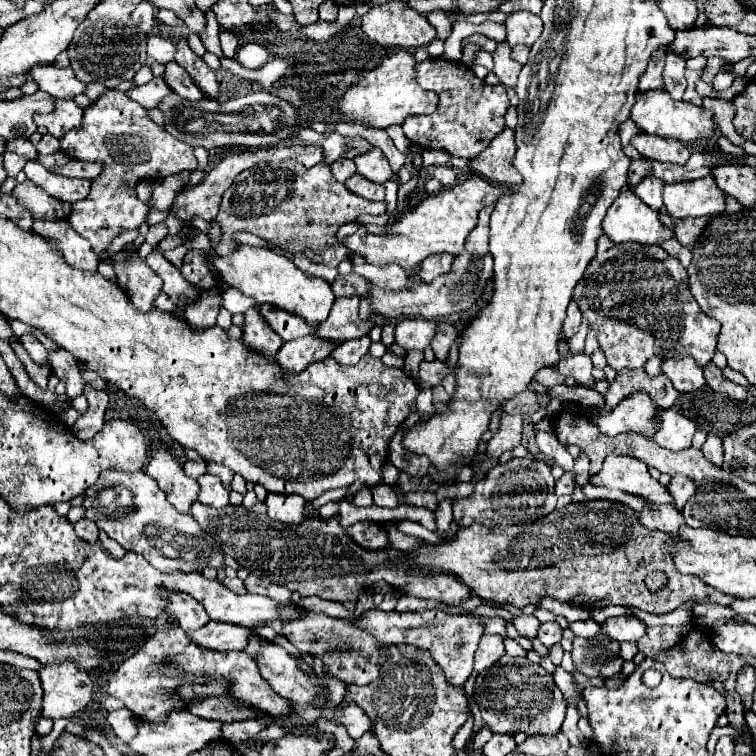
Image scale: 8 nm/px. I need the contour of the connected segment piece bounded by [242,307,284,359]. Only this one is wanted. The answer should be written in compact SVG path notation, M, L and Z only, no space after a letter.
M250 307L244 315L246 315L246 323L244 323L242 343L250 351L256 351L258 355L264 355L266 359L274 359L274 355L278 353L278 349L284 343L280 335L276 335L268 327L268 323L264 323L264 319L260 319L260 313L256 311L256 307Z

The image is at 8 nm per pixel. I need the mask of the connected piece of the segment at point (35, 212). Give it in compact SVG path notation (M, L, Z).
M32 181L18 183L12 191L14 199L18 201L20 207L28 209L34 219L50 219L50 221L60 221L68 219L72 213L72 203L64 203L60 199L54 199L42 187L36 187Z

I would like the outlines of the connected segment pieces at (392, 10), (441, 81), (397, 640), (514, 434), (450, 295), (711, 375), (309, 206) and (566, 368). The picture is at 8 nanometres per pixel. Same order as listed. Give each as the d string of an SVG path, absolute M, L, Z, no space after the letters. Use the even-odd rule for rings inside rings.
M386 1L384 5L372 7L368 13L362 15L362 29L372 41L376 41L384 47L396 45L396 47L404 47L404 49L416 49L416 47L422 47L422 45L430 43L432 39L436 39L436 29L428 23L426 15L412 9L406 1Z
M442 57L422 61L416 69L420 87L434 91L440 101L438 109L432 115L408 117L402 123L404 135L424 149L444 149L454 157L474 159L490 145L494 135L504 129L504 113L510 107L506 87L488 85L486 81L478 79L464 63L450 63Z
M370 609L362 617L354 619L356 627L368 631L376 641L386 645L402 645L410 643L420 649L428 649L434 661L442 667L446 681L454 687L462 687L472 675L472 657L482 637L482 625L470 615L448 615L444 611L422 611L422 613L398 613L398 611L382 611Z
M500 413L500 429L486 443L486 457L498 459L504 451L520 445L520 433L522 433L522 417Z
M486 207L480 211L480 221L472 235L466 239L466 249L454 259L452 269L432 283L422 283L416 279L410 279L410 283L400 291L384 291L378 287L372 287L372 293L368 297L360 297L360 317L366 319L370 313L380 313L386 319L398 321L406 317L420 317L420 319L440 319L454 313L464 313L470 307L480 305L480 295L484 291L486 281L492 277L492 255L488 251L488 213Z
M710 363L708 367L704 367L704 377L706 377L706 383L708 383L716 393L728 395L730 399L742 401L742 399L746 399L746 395L748 395L744 387L740 387L740 385L728 381L728 379L722 375L722 371L720 371L714 363Z
M286 159L280 163L264 163L242 171L232 187L224 193L224 203L216 223L222 229L222 237L216 245L218 255L228 255L240 247L236 233L246 231L268 239L286 251L310 249L322 259L326 267L338 267L340 261L350 257L344 245L338 245L336 231L348 223L356 221L360 215L382 215L386 213L384 201L368 201L352 191L344 183L338 183L330 171L330 165L314 165L306 169L302 163Z
M560 333L560 339L558 339L558 353L560 353L560 359L558 363L554 365L554 369L560 373L560 375L566 375L566 377L574 377L578 385L586 385L586 387L594 387L596 385L596 379L592 377L592 361L586 353L576 353L570 349L570 341Z

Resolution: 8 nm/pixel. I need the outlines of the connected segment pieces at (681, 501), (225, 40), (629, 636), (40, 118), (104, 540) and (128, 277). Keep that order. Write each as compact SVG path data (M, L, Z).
M674 475L672 481L668 483L668 493L672 495L672 505L676 507L676 511L682 511L686 501L694 495L696 485L692 481L688 481L684 475Z
M224 29L220 31L220 45L222 45L222 51L224 51L226 57L234 57L236 47L240 45L242 37L244 37L242 31L224 31Z
M622 615L622 617L610 617L602 623L602 629L610 635L610 639L616 639L620 643L628 641L628 643L636 643L644 631L646 625L644 621L640 621L634 615Z
M56 99L52 113L34 115L34 123L46 127L48 133L54 137L64 135L64 131L72 127L80 127L80 119L82 119L82 109L72 99Z
M100 531L100 537L98 537L98 541L100 541L100 545L110 553L110 555L114 555L114 557L124 557L124 553L126 553L126 549L120 545L120 543L116 543L114 539L110 539L104 531Z
M116 253L114 257L118 285L126 291L136 309L148 313L154 309L154 301L162 293L162 279L138 257L134 257L132 263L118 267L118 261L126 261L126 257L128 253Z

